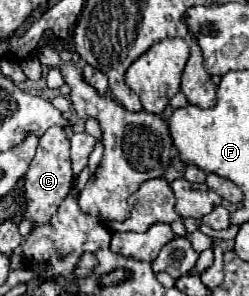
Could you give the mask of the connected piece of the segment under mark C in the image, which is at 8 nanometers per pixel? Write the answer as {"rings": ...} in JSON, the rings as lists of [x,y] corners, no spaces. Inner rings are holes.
{"rings":[[[51,126],[41,138],[37,146],[37,154],[31,160],[31,166],[23,178],[25,182],[25,212],[23,218],[33,224],[33,228],[43,226],[51,220],[59,204],[65,200],[69,194],[73,180],[73,170],[71,170],[71,160],[69,160],[69,138],[61,126]]]}

